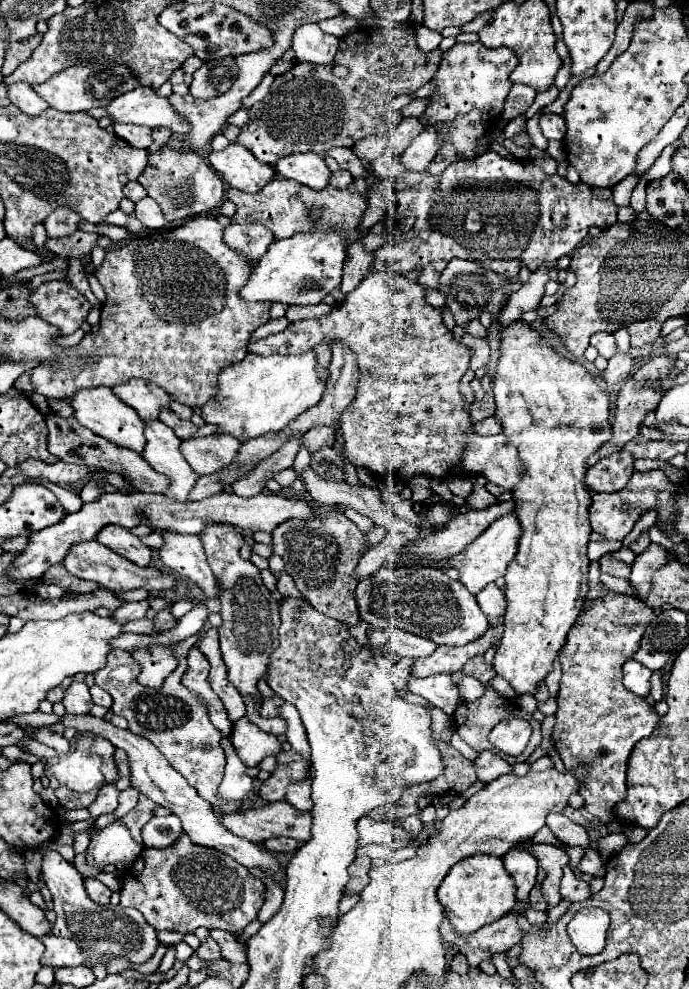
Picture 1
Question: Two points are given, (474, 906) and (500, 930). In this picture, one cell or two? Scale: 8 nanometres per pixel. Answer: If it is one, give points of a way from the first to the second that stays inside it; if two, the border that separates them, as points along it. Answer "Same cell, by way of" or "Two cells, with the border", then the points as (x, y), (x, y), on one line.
Two cells, with the border (443, 908), (447, 910), (447, 916), (454, 930), (462, 936), (472, 935), (477, 929), (500, 920), (502, 916), (506, 916), (511, 911), (516, 910)

